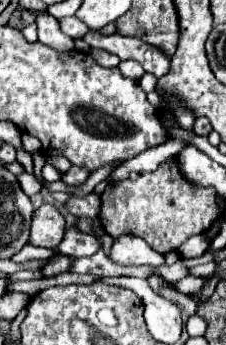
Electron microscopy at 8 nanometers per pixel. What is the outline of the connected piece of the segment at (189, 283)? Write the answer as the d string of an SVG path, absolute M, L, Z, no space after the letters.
M189 275L189 277L185 277L185 279L179 279L179 281L171 283L171 285L173 285L173 289L177 289L179 293L193 297L193 295L203 287L203 283L207 283L207 281L209 281L209 279L201 279L201 277Z

